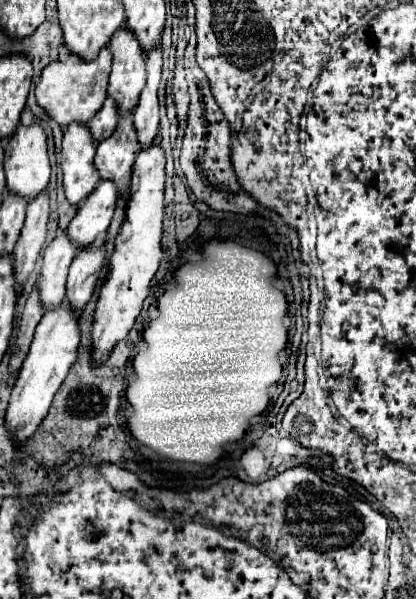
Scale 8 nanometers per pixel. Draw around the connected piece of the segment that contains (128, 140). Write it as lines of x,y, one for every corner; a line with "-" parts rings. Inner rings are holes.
128,114
128,118
118,120
118,126
112,132
112,136
96,146
94,162
100,172
100,178
116,182
120,192
128,190
132,164
138,152
140,152
140,144
136,142
132,114

